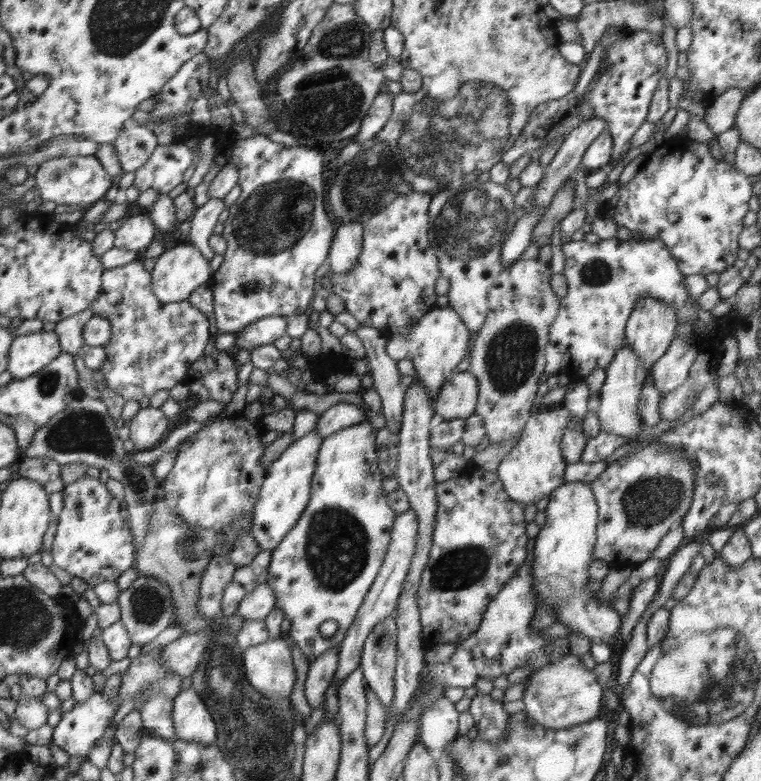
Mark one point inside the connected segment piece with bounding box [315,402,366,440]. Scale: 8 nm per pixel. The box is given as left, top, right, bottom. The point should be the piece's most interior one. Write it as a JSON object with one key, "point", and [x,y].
{"point":[339,416]}

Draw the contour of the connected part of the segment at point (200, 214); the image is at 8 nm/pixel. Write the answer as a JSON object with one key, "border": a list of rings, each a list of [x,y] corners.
{"border":[[[209,198],[194,211],[190,219],[190,231],[186,238],[183,238],[186,242],[196,245],[198,251],[209,261],[216,257],[216,253],[210,248],[208,239],[213,235],[218,216],[224,212],[225,208],[224,199]]]}

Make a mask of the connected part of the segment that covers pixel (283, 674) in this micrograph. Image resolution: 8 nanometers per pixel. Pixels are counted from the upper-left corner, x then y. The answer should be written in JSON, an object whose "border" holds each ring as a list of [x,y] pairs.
{"border":[[[268,639],[243,649],[246,682],[268,699],[288,698],[296,682],[291,645],[284,639]]]}

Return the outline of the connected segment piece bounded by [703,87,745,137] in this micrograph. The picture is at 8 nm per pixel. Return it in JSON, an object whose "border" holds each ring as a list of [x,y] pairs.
{"border":[[[728,87],[720,96],[710,101],[709,105],[706,105],[706,117],[703,120],[716,137],[733,128],[744,97],[745,92],[741,88]]]}

